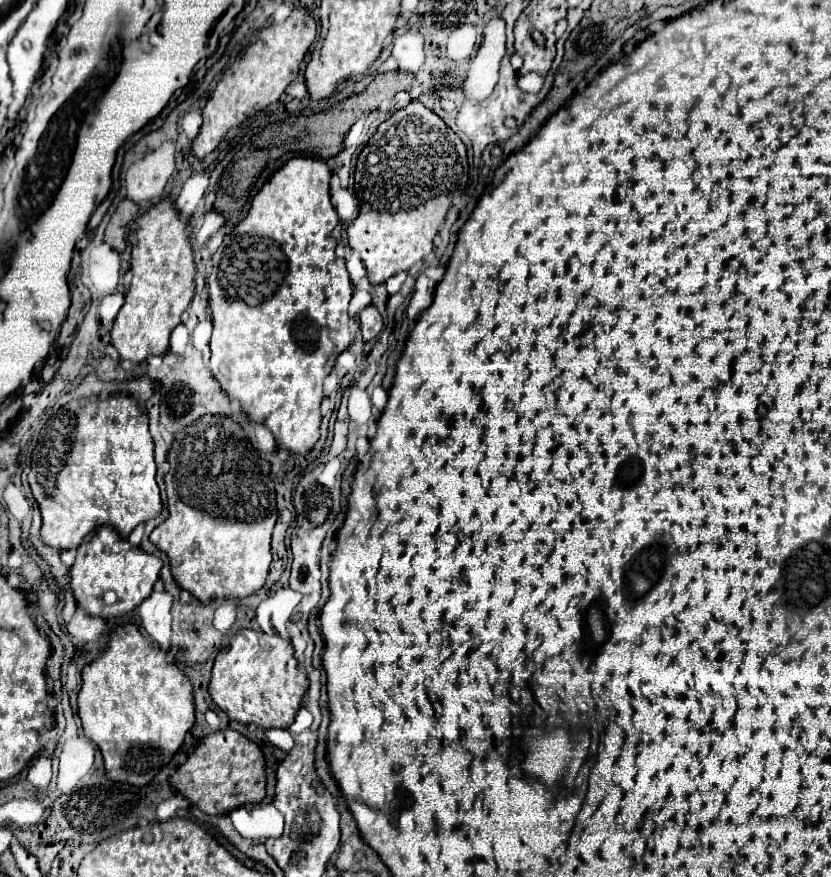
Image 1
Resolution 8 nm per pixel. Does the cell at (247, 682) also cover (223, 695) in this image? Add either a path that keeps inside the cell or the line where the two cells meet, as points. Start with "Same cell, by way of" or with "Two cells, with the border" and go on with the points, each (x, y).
Same cell, by way of (237, 692)

